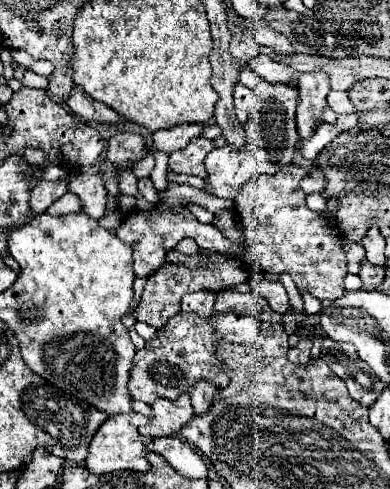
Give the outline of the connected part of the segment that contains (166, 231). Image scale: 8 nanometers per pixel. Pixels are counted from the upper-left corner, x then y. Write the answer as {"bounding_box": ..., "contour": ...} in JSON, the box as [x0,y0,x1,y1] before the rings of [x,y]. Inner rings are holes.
{"bounding_box":[115,208,243,278],"contour":[[[153,208],[151,214],[145,214],[141,210],[131,212],[125,216],[123,226],[115,230],[115,234],[127,242],[133,248],[133,262],[135,262],[135,276],[147,278],[151,276],[159,266],[165,264],[165,254],[177,246],[181,238],[193,238],[199,248],[211,250],[223,256],[239,256],[243,252],[243,244],[237,244],[235,240],[223,236],[223,232],[211,224],[201,224],[191,212],[169,212],[169,208]]]}

